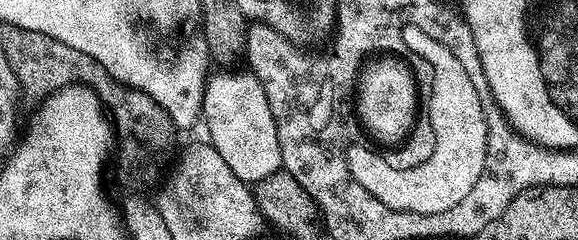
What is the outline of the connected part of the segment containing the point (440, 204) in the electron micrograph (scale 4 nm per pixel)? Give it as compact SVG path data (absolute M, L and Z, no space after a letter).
M405 25L399 30L400 41L405 45L408 53L420 53L420 57L428 57L428 61L432 61L432 65L436 65L436 85L432 85L432 105L428 105L428 121L416 121L416 125L409 125L405 130L404 136L396 138L396 141L384 141L380 138L380 132L367 130L364 137L356 137L347 146L345 151L345 159L348 160L348 175L358 184L370 191L370 195L374 195L374 199L378 199L378 203L382 203L386 208L393 209L396 212L414 212L418 215L434 215L442 211L450 211L450 207L458 207L458 203L462 203L462 199L466 199L466 195L470 195L470 191L474 191L474 183L478 183L478 179L484 174L484 164L486 163L486 155L488 154L488 127L486 125L486 115L482 115L482 103L478 103L478 95L474 91L474 86L470 83L470 75L466 75L462 63L458 63L458 59L454 59L454 55L450 55L450 51L446 51L446 47L442 47L442 43L438 43L438 39L430 39L430 35L426 35L426 31L418 31L418 27L413 25Z

